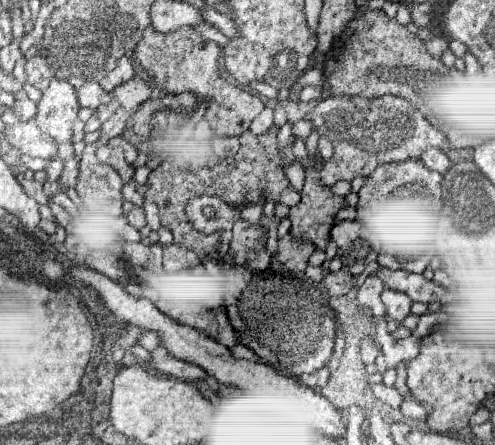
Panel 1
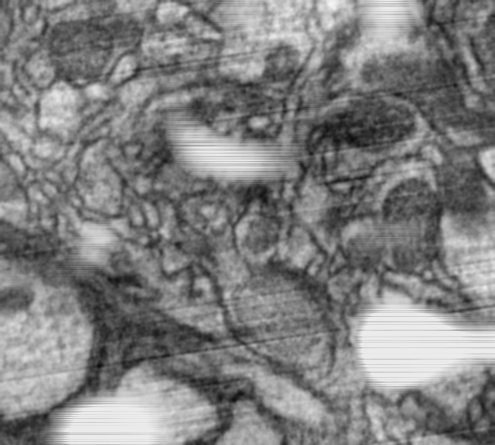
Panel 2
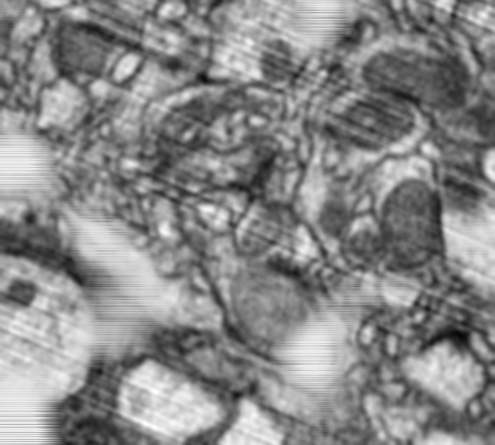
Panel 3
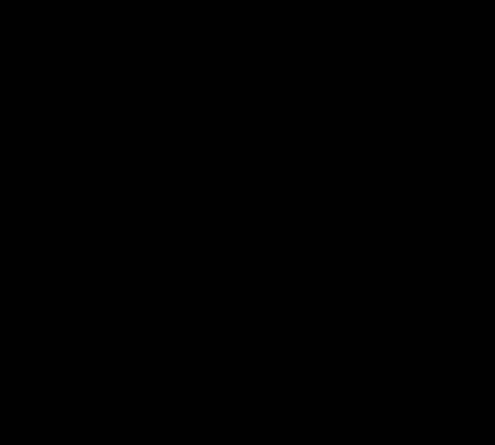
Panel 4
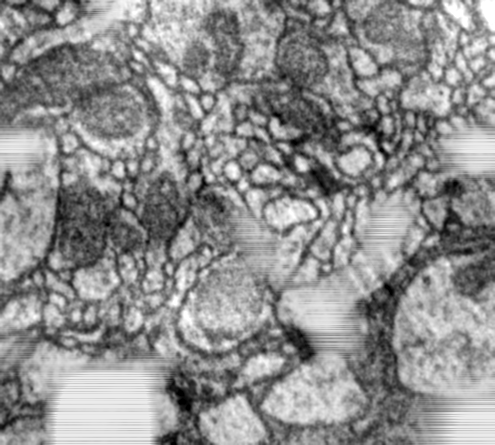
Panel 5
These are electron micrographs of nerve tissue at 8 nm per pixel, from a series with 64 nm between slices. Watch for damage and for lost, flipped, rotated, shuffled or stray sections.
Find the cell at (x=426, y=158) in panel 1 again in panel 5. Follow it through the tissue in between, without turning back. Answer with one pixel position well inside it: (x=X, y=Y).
(x=67, y=142)

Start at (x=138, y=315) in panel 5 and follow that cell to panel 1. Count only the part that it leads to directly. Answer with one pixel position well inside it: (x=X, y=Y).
(x=370, y=350)

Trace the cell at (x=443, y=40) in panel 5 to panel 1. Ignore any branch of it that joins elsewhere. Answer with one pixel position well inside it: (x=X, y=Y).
(x=38, y=71)

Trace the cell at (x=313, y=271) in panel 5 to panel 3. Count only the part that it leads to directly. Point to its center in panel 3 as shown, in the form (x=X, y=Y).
(x=198, y=276)

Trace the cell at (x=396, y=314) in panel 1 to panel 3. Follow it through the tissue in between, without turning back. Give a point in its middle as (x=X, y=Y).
(x=398, y=298)

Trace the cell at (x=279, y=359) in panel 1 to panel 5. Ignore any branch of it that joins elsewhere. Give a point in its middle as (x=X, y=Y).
(x=233, y=299)

